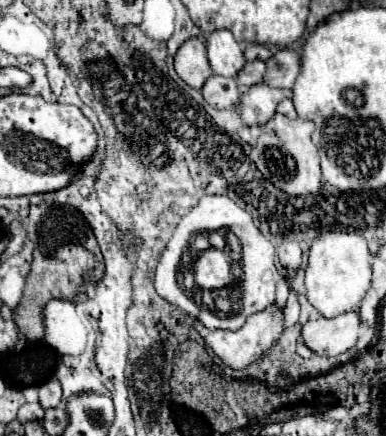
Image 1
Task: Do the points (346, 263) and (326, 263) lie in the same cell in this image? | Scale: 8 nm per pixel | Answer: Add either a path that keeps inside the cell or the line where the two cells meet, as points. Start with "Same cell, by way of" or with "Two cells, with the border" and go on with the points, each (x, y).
Same cell, by way of (336, 260)

